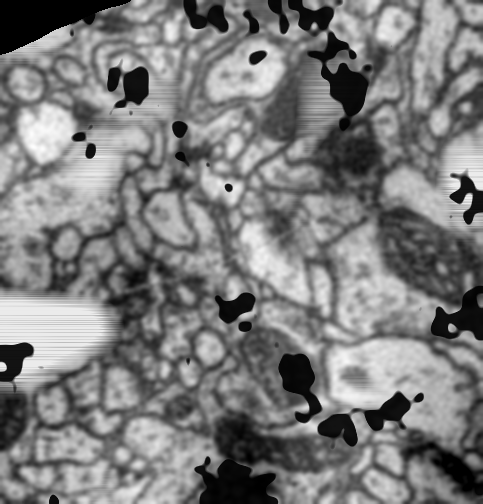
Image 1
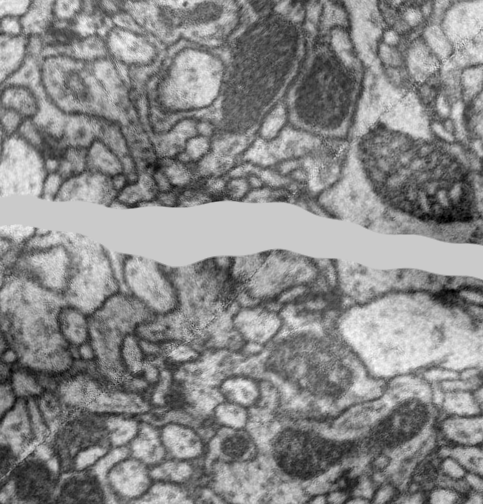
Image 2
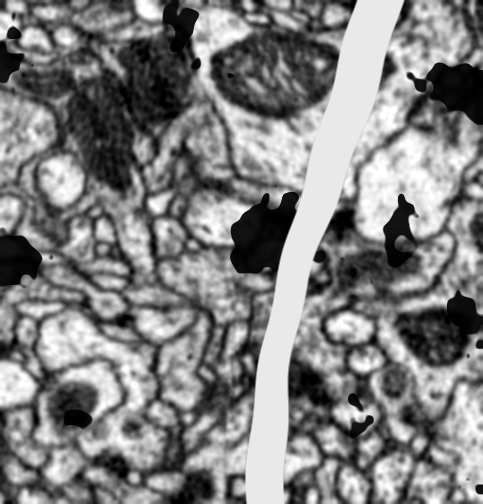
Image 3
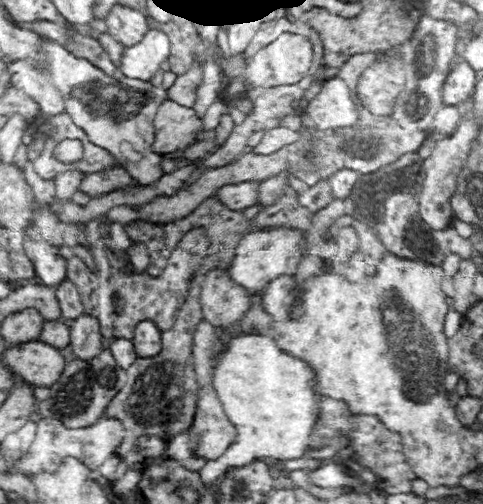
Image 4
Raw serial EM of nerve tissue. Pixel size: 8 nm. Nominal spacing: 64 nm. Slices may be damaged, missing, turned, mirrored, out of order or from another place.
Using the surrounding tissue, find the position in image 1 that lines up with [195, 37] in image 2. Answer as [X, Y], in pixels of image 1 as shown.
[275, 30]

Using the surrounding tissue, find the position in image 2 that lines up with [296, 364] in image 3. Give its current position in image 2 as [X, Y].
[178, 385]

